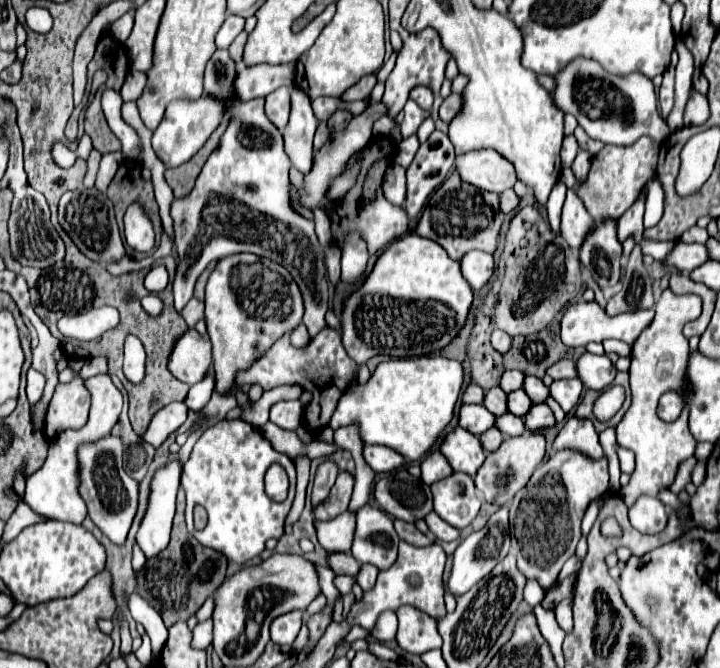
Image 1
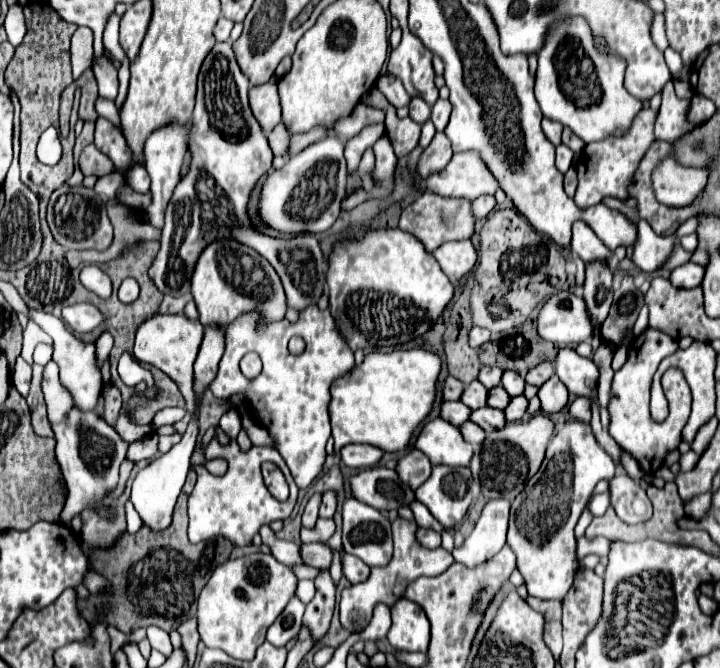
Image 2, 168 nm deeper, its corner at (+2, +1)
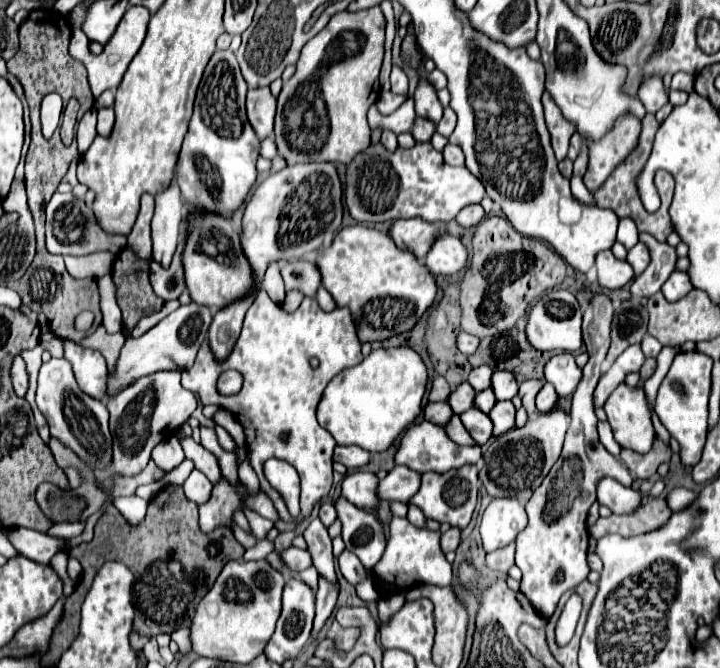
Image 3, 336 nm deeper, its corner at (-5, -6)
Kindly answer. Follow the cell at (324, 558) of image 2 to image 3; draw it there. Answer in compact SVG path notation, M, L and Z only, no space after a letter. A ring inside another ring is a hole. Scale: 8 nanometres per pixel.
M289 547L287 551L281 553L281 557L285 559L285 563L293 569L293 571L303 571L307 567L313 565L311 561L311 553L305 549L297 549L297 547Z

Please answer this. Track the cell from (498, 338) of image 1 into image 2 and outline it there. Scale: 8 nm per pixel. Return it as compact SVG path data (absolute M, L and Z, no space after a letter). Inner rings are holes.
M474 326L474 328L468 332L468 344L470 344L472 348L478 348L478 346L482 346L482 344L488 342L488 340L490 340L490 332L484 330L484 328Z

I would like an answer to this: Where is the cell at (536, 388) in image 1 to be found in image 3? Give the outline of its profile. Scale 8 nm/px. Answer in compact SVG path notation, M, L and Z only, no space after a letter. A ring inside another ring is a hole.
M495 371L493 373L493 391L499 401L511 401L519 393L519 383L511 371Z

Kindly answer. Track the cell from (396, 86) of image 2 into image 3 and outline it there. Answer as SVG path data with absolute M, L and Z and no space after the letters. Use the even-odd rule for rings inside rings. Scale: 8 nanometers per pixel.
M397 65L391 71L391 91L397 93L397 95L405 95L407 97L407 75Z

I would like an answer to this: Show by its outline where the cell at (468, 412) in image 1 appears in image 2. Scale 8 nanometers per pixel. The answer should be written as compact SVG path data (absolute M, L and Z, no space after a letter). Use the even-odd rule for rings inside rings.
M442 402L440 406L440 418L454 426L460 426L464 420L468 420L468 414L470 410L462 402Z

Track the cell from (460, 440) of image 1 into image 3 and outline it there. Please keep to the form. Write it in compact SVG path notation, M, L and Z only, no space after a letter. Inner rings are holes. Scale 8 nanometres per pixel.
M423 421L423 423L415 423L411 425L403 437L401 437L401 445L399 451L395 455L397 465L407 465L419 473L427 473L427 471L437 471L437 473L445 473L449 469L459 469L471 463L477 463L477 459L481 457L481 449L475 447L459 447L457 443L453 443L447 435L447 431L435 423Z

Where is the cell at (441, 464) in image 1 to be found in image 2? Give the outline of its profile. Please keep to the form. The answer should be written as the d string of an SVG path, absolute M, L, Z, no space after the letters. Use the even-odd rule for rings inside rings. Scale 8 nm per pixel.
M408 450L406 456L402 456L396 464L396 474L400 476L400 480L404 480L404 484L410 484L412 490L416 490L432 472L432 464L430 460L416 450Z

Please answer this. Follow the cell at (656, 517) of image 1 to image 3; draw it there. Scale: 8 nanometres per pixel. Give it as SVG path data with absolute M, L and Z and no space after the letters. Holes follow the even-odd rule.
M601 479L597 501L609 507L615 515L633 515L643 505L643 495L631 487L621 485L615 479Z

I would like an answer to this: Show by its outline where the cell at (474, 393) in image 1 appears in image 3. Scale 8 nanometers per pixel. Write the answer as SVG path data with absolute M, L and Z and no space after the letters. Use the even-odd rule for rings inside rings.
M437 375L433 379L433 387L431 387L431 393L429 393L429 401L447 401L449 395L451 395L449 383L445 381L445 377Z

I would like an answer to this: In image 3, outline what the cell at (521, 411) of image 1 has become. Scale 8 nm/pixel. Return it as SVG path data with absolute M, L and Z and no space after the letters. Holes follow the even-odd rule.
M491 389L481 391L481 393L477 393L477 397L475 397L475 407L481 409L483 413L491 413L491 409L495 407L495 403L497 403L497 399L495 399L495 393L493 393Z

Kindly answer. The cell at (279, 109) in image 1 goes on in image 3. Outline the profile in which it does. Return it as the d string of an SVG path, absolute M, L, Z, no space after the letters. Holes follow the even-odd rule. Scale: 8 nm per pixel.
M269 87L251 89L247 93L247 117L255 127L259 139L273 135L275 111L277 111L277 99L271 95Z

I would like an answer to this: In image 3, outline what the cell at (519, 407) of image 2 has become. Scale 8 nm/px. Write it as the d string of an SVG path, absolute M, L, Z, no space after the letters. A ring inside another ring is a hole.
M499 401L495 411L489 413L491 421L495 421L495 435L503 435L505 431L515 427L515 405L511 401Z

